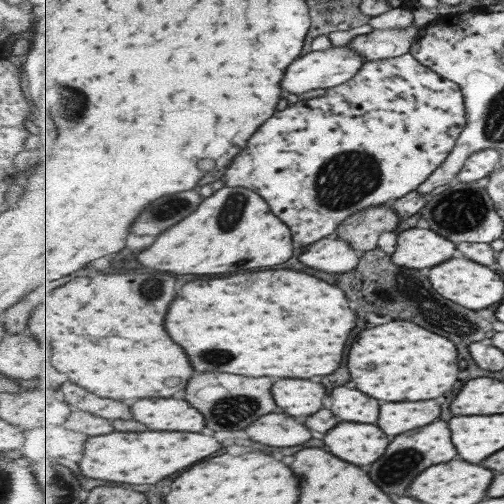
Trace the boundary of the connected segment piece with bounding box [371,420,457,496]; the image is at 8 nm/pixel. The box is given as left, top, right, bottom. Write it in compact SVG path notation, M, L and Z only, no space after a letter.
M445 420L433 422L429 426L417 428L417 430L409 430L401 436L397 436L391 442L391 448L387 448L387 456L383 456L381 460L377 460L371 466L371 478L385 490L391 494L407 494L409 486L413 484L413 480L425 472L427 468L441 464L441 462L451 462L457 456L457 448L451 442L451 428Z

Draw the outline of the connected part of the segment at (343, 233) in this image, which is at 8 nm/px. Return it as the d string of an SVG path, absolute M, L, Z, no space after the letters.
M369 207L350 216L335 232L339 239L347 240L355 250L375 250L385 232L394 232L402 218L393 207Z

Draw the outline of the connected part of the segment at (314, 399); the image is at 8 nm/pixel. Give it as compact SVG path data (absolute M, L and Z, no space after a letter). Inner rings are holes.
M279 380L275 384L275 400L283 412L291 416L311 416L323 408L327 388L313 380Z

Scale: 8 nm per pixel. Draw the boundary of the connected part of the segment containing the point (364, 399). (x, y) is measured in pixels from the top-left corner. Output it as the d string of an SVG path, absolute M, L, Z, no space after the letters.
M339 386L333 390L333 412L347 422L377 424L381 402L363 394L361 390Z

